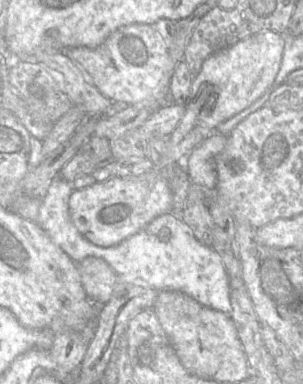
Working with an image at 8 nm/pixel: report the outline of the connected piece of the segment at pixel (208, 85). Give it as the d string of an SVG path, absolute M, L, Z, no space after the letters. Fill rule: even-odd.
M263 31L238 43L215 52L202 64L200 72L193 78L190 96L185 103L185 114L167 137L167 155L173 163L186 170L191 151L202 143L216 127L256 102L272 86L279 72L284 53L284 34Z

